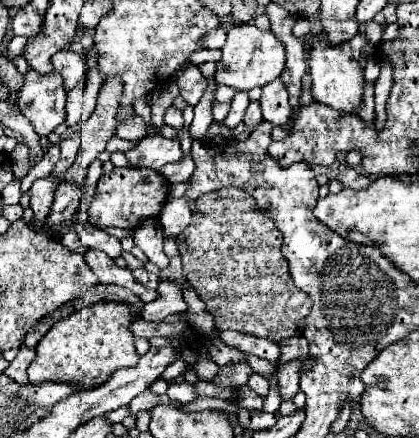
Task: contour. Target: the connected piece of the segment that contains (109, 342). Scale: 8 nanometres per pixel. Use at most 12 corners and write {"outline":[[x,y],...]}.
{"outline":[[123,303],[57,321],[29,383],[91,389],[139,355]]}

